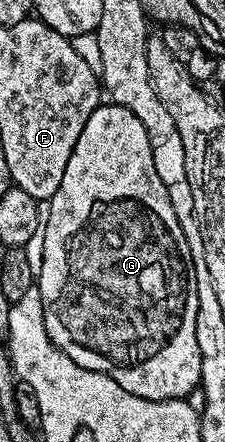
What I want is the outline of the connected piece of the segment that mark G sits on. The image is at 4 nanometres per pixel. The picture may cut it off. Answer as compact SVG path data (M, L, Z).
M115 104L100 105L92 113L90 120L86 120L86 128L82 128L82 136L78 136L74 152L70 152L62 184L58 184L58 192L54 192L54 196L47 201L50 204L50 220L46 224L46 244L42 247L42 272L38 275L38 289L42 296L42 316L50 340L62 353L70 356L74 364L93 370L95 374L110 376L110 380L122 384L122 388L126 388L126 392L134 396L142 396L155 402L171 398L187 399L188 393L199 387L202 372L202 356L199 355L195 335L195 317L199 308L195 268L192 267L186 236L182 236L182 224L178 224L178 216L174 216L174 208L170 204L170 195L166 193L166 184L162 184L157 170L154 169L150 140L138 116Z

